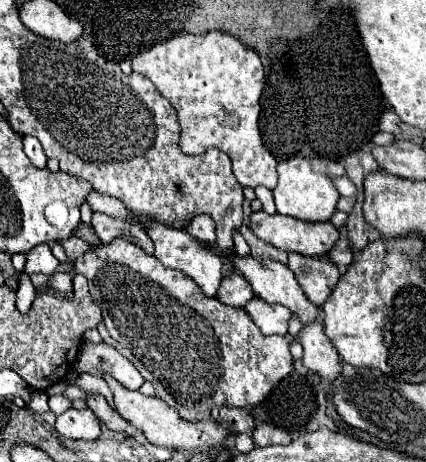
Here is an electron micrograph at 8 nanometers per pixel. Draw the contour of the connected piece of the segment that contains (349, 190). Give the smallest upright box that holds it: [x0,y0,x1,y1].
[332,176,356,196]

